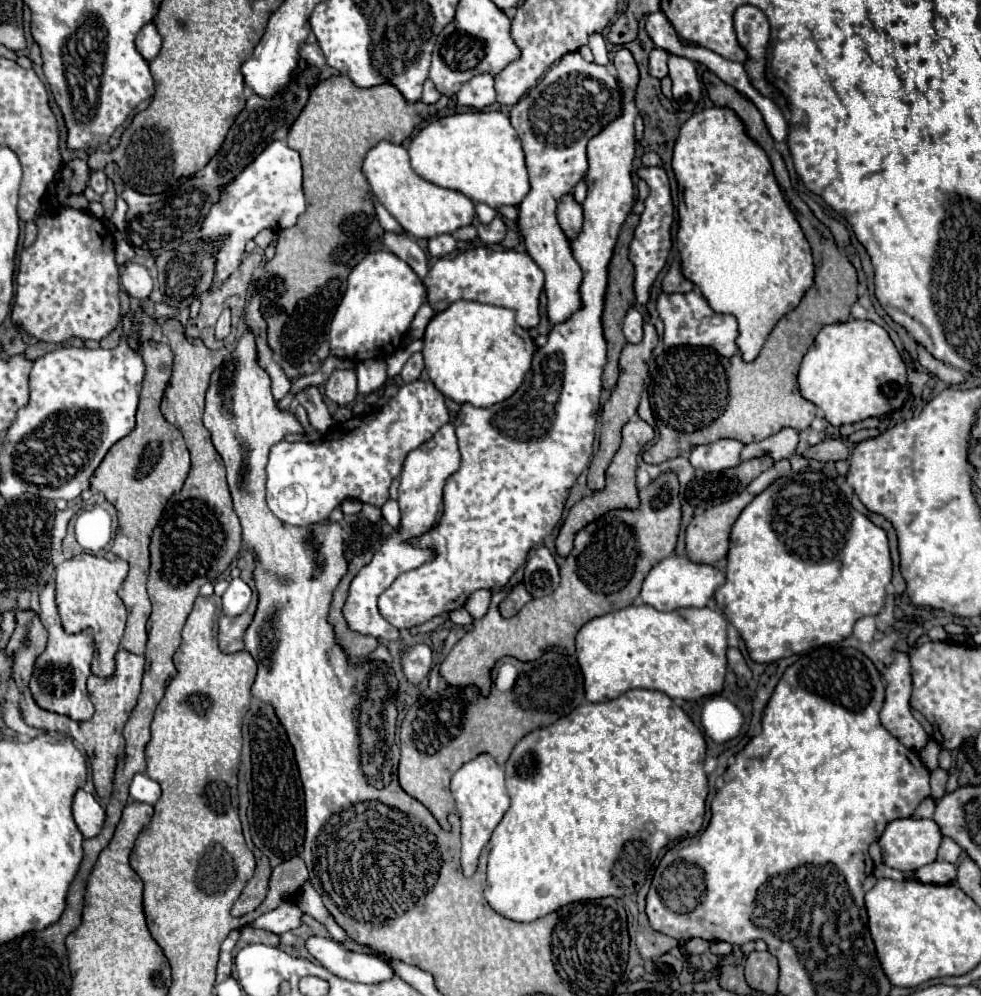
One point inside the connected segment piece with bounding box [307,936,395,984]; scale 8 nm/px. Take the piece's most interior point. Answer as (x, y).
(353, 966)

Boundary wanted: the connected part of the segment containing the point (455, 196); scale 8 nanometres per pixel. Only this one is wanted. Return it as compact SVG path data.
M379 142L369 150L363 162L363 174L371 186L371 192L387 208L387 212L401 224L403 232L413 238L435 238L439 234L451 234L457 228L469 226L475 218L475 204L461 192L435 186L413 172L409 166L409 154L403 146L391 142Z

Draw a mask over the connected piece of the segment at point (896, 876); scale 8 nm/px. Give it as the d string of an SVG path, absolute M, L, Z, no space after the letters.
M883 863L879 864L879 865L877 865L875 867L873 875L877 879L880 879L880 878L890 878L890 879L897 880L897 881L905 879L904 875L900 871L895 870L893 868L889 868L888 866L886 866Z

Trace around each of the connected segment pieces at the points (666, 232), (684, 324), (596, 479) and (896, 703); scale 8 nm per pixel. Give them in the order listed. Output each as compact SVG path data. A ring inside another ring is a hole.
M641 166L637 170L637 176L649 184L649 196L645 200L645 210L641 214L641 222L635 228L633 240L629 244L629 260L635 266L635 296L637 303L645 306L650 298L649 289L655 282L657 274L663 270L667 256L671 252L671 226L673 226L673 198L671 198L671 184L669 176L659 166Z
M691 290L687 294L661 294L657 300L657 312L664 324L663 343L666 348L675 346L709 346L717 350L721 356L731 358L737 352L737 318L727 314L711 314L711 306L703 298L699 290Z
M645 324L643 326L643 340L637 342L637 344L625 344L623 346L623 352L621 352L621 360L619 360L619 382L615 386L615 390L611 392L611 398L607 400L607 404L603 406L603 414L601 414L601 436L599 436L599 450L597 454L593 456L591 460L591 466L589 466L589 474L587 474L587 486L591 490L603 490L605 486L605 470L609 466L609 462L613 460L619 444L621 444L621 428L635 416L637 412L637 394L641 398L641 388L643 388L643 380L645 380L645 374L649 372L647 370L647 364L649 364L649 358L651 358L651 352L653 352L653 342L657 344L657 332L651 324Z
M895 652L895 662L887 668L885 678L889 680L885 706L879 712L881 724L893 734L903 746L919 752L927 744L923 726L913 718L909 708L911 698L911 666L905 652Z

